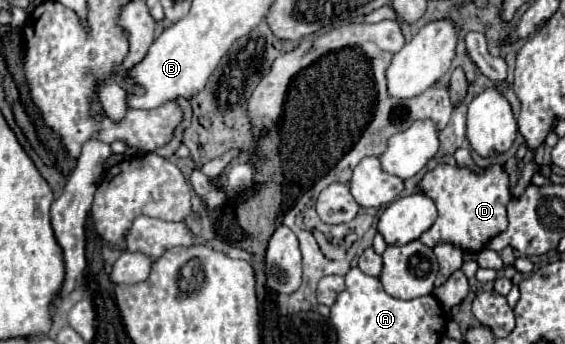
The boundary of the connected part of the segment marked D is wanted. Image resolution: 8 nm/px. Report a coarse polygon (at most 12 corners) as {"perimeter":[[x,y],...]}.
{"perimeter":[[439,164],[419,188],[439,218],[425,246],[479,252],[507,228],[509,178]]}

